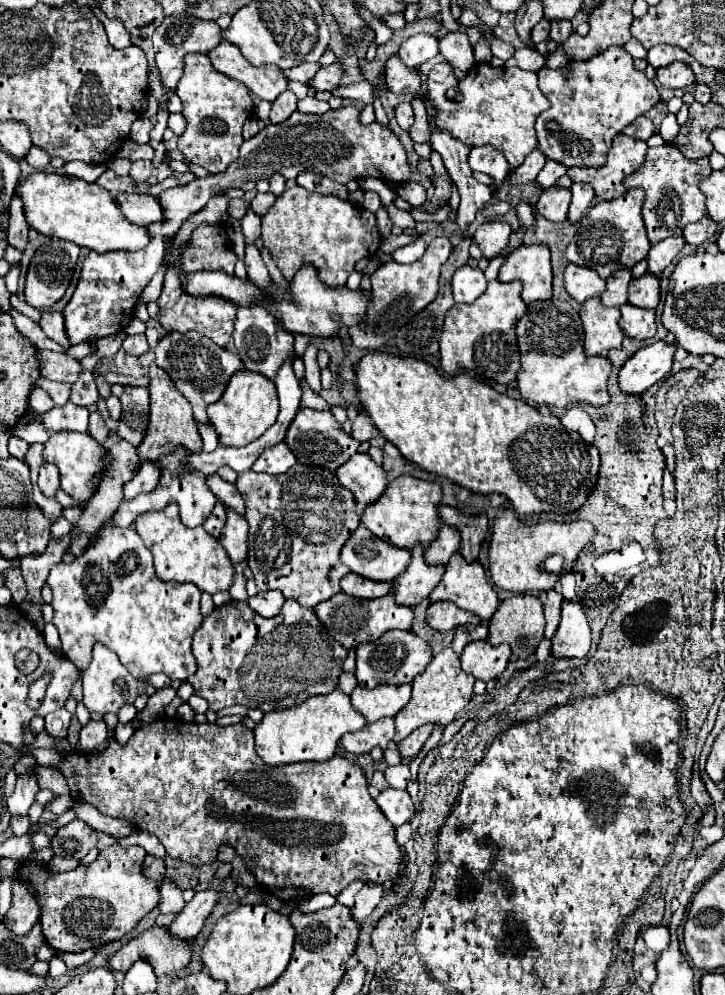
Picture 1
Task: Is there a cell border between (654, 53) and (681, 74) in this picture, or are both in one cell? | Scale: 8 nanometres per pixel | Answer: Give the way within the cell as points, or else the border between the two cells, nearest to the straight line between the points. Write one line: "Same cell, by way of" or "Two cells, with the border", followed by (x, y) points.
Two cells, with the border (656, 69), (669, 66), (670, 64), (673, 64), (677, 61), (685, 62), (690, 67)

